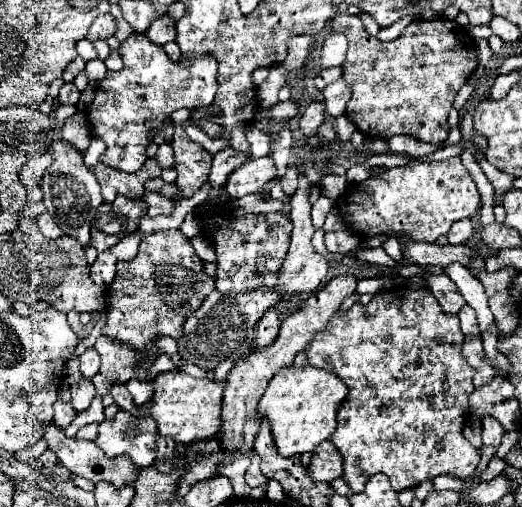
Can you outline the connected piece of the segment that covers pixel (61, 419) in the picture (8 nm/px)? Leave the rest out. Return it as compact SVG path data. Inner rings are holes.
M61 399L53 405L53 409L55 409L55 417L53 417L53 421L55 421L55 425L59 425L59 427L67 427L67 425L71 425L71 421L75 419L75 415L77 415L77 411L71 407L71 403L63 403Z

